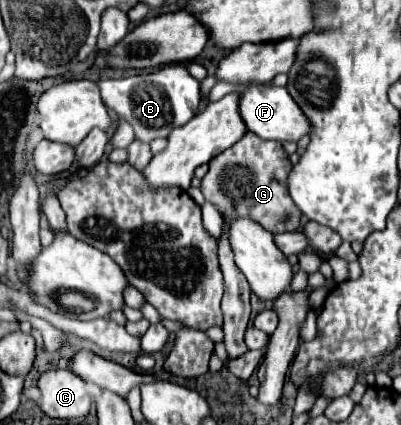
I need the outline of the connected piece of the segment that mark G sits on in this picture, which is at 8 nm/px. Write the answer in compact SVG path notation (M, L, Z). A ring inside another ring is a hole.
M247 131L233 147L229 147L225 153L219 153L209 163L209 171L201 181L201 193L219 209L221 215L227 215L229 219L239 215L251 217L273 235L297 231L301 213L297 211L285 189L285 179L289 171L291 163L281 143L263 141ZM243 173L247 173L249 179L241 179Z

